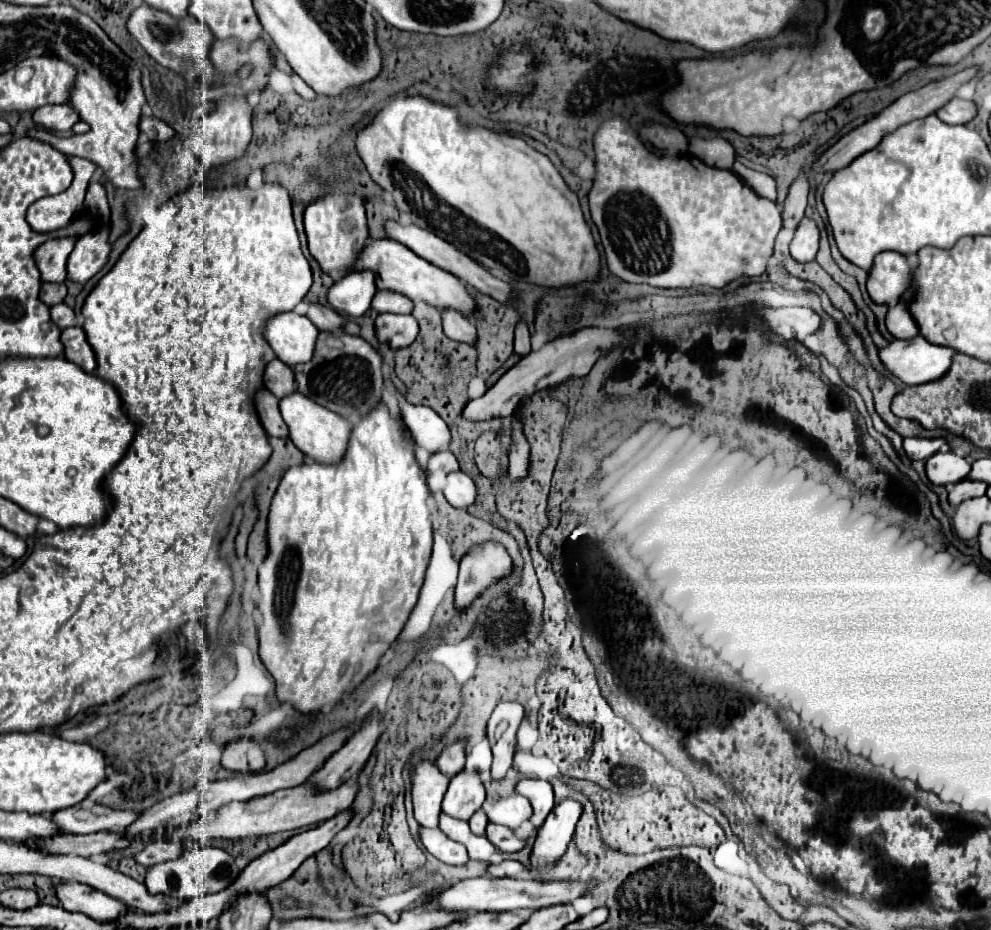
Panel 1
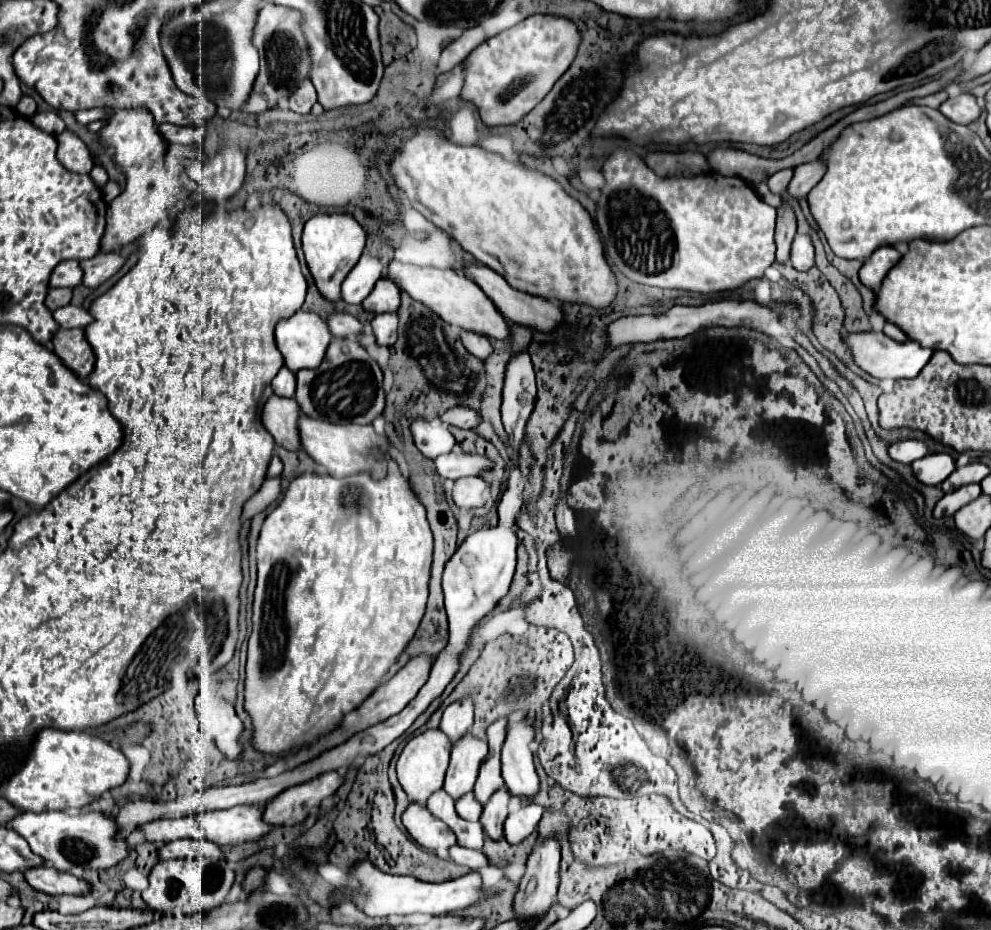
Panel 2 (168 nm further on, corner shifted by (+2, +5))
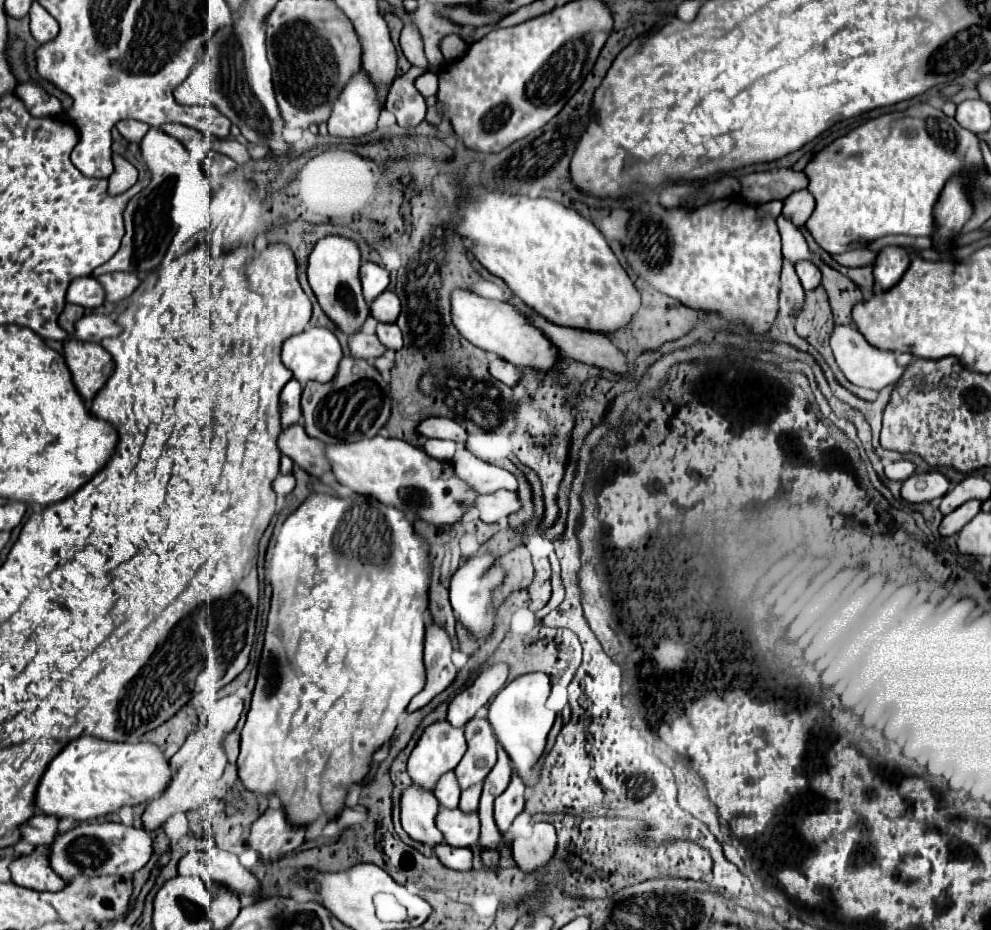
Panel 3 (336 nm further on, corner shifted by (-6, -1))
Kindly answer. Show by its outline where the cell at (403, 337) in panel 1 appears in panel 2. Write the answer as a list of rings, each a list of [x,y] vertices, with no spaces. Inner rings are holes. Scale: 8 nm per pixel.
[[[382,313],[372,319],[372,329],[376,335],[378,345],[392,347],[396,343],[396,329],[398,329],[398,319],[396,313]]]

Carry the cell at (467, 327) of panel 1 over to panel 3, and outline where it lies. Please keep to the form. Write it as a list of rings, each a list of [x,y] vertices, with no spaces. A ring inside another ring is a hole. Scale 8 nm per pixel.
[[[488,353],[488,369],[494,379],[506,383],[508,387],[512,387],[520,379],[520,371],[512,363],[504,361],[502,357],[498,357],[494,353]]]

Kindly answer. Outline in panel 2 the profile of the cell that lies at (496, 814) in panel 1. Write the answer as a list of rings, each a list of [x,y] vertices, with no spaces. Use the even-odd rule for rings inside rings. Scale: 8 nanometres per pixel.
[[[536,803],[514,809],[504,823],[504,839],[512,845],[524,841],[534,829],[537,829],[538,823],[542,819],[542,811],[544,809]]]

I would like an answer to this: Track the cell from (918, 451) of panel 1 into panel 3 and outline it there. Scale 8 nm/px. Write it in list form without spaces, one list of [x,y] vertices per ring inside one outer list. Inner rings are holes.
[[[894,461],[894,463],[886,465],[884,471],[886,471],[886,477],[888,477],[888,479],[904,481],[904,479],[908,479],[910,475],[914,475],[916,465],[914,465],[912,461]]]

